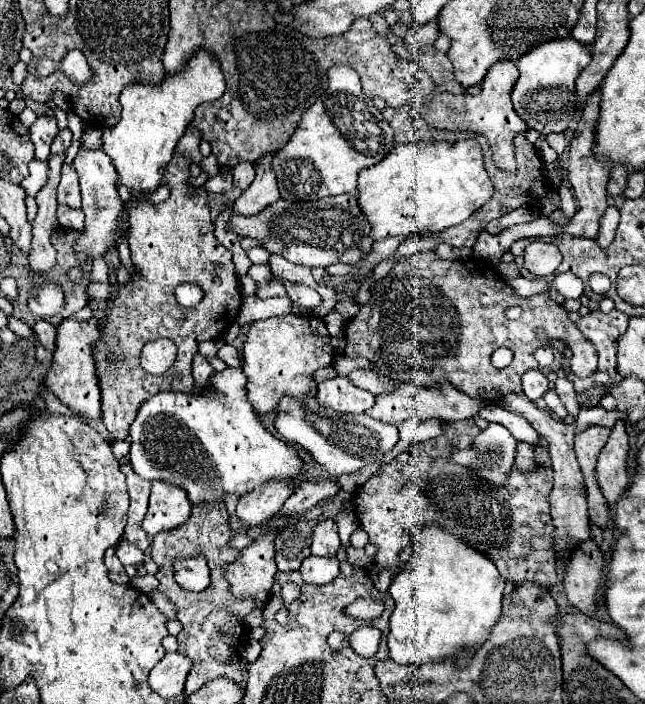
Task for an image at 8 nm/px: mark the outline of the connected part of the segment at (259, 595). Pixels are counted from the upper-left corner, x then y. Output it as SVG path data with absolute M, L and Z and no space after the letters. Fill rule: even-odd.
M271 534L257 538L249 548L241 550L239 562L227 568L227 580L231 582L231 590L237 594L253 596L257 608L263 608L267 604L273 578L277 572L273 560L275 556L273 540L275 536Z

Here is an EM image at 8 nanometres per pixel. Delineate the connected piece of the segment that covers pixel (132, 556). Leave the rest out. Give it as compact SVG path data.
M126 540L119 543L116 548L116 554L124 566L137 566L144 563L144 553Z

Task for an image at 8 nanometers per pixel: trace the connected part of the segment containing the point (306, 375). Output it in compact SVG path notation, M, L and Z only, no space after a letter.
M285 314L253 322L243 348L243 374L247 376L247 400L255 414L275 416L283 396L301 400L315 396L317 384L311 380L311 374L317 368L331 366L333 352L325 322L317 316Z

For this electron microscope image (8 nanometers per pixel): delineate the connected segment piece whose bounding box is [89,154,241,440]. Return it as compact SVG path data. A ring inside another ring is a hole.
M175 154L175 156L171 158L171 162L167 164L167 174L165 174L165 178L163 178L163 184L167 184L167 186L171 188L171 196L169 196L165 202L161 202L161 204L147 204L147 202L133 202L133 200L129 200L129 248L131 248L131 262L133 262L133 268L135 268L135 270L131 272L131 282L129 282L129 284L117 284L117 296L115 296L113 300L95 300L95 302L89 304L93 312L97 312L97 310L103 310L103 312L105 312L105 324L99 326L99 340L93 342L93 360L95 360L95 370L97 370L99 390L101 390L103 424L107 426L107 430L111 432L111 436L113 436L115 440L123 440L123 438L129 434L129 426L131 426L133 420L137 418L139 408L141 408L141 404L143 404L147 398L151 398L151 396L155 396L155 394L159 394L159 392L185 392L185 394L187 394L187 392L193 390L191 362L193 362L193 356L197 354L199 342L213 340L213 338L217 338L223 330L227 330L227 326L233 324L233 318L237 318L239 308L241 308L241 290L239 290L239 280L237 280L237 274L235 274L235 266L233 266L233 262L231 262L231 252L229 252L229 250L217 240L217 236L215 236L215 224L213 224L213 220L211 220L211 216L209 216L209 206L207 206L207 194L205 194L203 190L191 194L191 188L187 186L187 180L189 180L189 178L191 178L191 174L189 174L189 160L185 160L183 156ZM213 276L219 276L219 278L221 278L221 284L215 284L215 282L213 282ZM183 282L197 284L197 286L203 290L203 300L201 300L197 306L193 306L193 308L185 308L185 306L181 306L181 304L175 300L175 286L179 286L179 284L183 284ZM157 338L169 338L169 340L173 340L175 346L179 348L179 352L177 352L177 358L175 358L173 366L171 366L165 374L161 374L161 376L151 376L151 374L147 374L147 372L143 370L143 366L139 364L139 358L141 358L143 346L145 346L147 342L151 342L151 340L157 340Z

